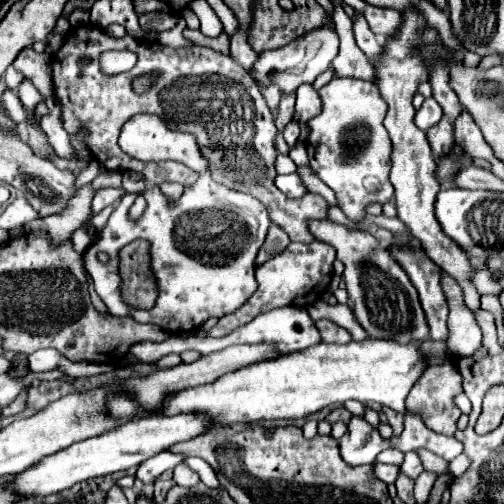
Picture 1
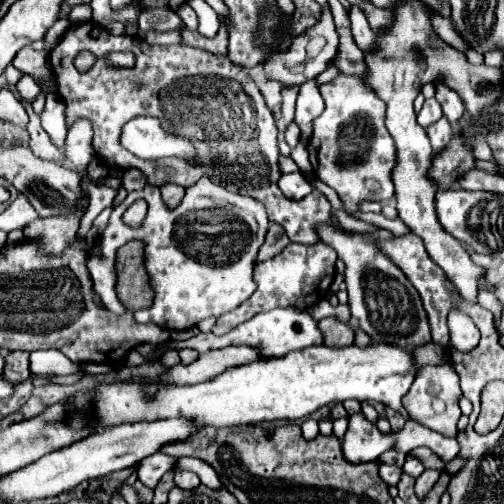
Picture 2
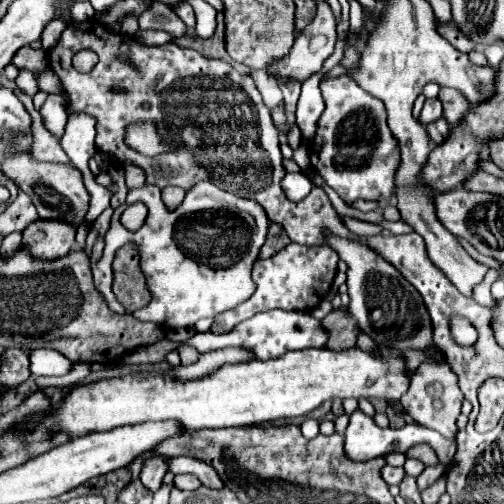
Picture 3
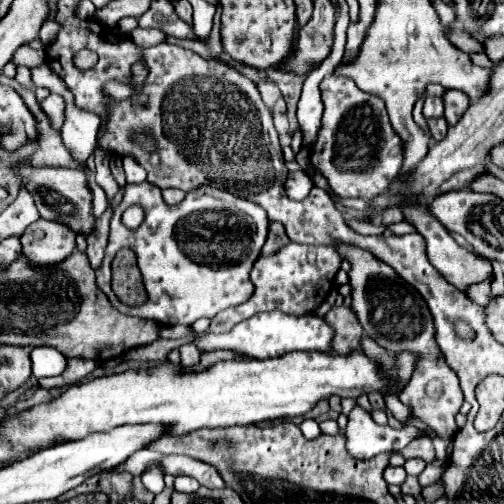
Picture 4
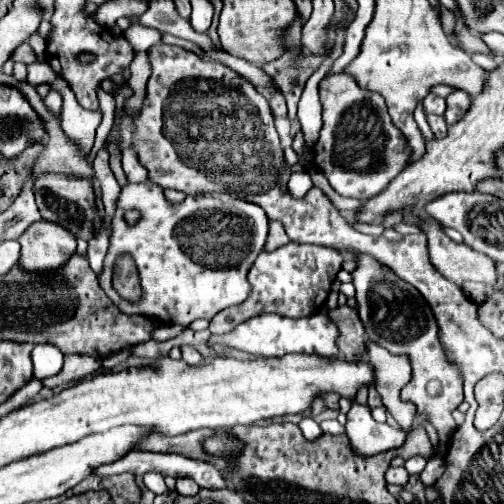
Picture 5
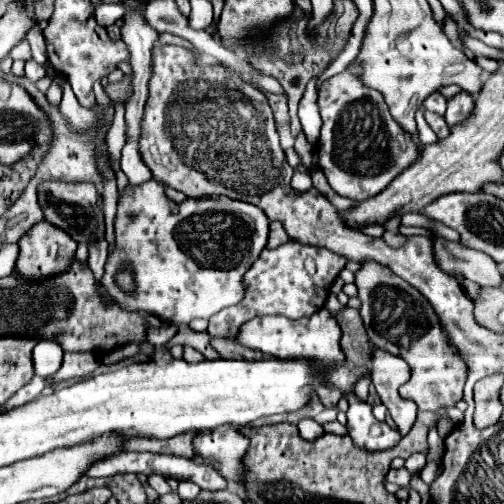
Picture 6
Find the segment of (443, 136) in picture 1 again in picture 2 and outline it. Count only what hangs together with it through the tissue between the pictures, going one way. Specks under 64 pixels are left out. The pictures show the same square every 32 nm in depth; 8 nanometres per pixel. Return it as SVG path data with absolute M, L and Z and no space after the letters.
M440 118L436 124L430 124L430 128L426 132L428 132L428 138L430 138L434 152L438 152L440 148L444 148L450 142L454 128L450 126L450 122L446 118Z

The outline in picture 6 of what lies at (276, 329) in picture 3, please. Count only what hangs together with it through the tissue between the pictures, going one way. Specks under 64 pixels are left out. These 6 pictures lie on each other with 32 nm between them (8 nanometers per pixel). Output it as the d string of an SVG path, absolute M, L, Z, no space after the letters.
M322 308L320 312L314 312L310 318L300 320L280 316L254 318L242 326L240 334L236 336L236 342L250 350L260 350L282 360L286 358L286 360L316 360L316 364L344 364L346 356L340 348L340 338L342 330L336 318L326 308Z

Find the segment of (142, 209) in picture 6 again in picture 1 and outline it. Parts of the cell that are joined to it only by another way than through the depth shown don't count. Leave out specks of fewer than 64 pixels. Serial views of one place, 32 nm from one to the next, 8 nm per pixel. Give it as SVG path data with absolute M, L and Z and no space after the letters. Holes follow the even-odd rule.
M200 176L200 180L194 186L184 188L184 194L176 204L170 204L158 188L146 188L142 194L148 202L144 216L138 222L128 220L128 210L134 204L134 198L138 194L126 194L120 200L120 204L114 208L114 212L110 214L108 224L100 232L98 240L84 254L86 270L92 276L96 294L106 304L108 312L114 314L114 316L130 314L136 322L156 324L156 326L164 328L164 332L184 334L184 332L190 332L190 330L198 328L210 316L220 318L220 316L240 308L258 288L256 278L254 278L254 262L256 262L256 254L258 254L260 246L264 244L268 226L270 226L270 218L268 218L268 212L266 212L264 204L260 204L250 194L234 192L234 190L214 182L210 176ZM138 238L150 242L150 256L152 256L150 270L152 270L154 278L158 280L158 298L156 298L156 304L150 310L134 310L134 308L126 306L124 300L122 300L119 251L124 244L128 244L132 240L138 240ZM96 252L106 252L110 256L110 262L102 264L96 258Z

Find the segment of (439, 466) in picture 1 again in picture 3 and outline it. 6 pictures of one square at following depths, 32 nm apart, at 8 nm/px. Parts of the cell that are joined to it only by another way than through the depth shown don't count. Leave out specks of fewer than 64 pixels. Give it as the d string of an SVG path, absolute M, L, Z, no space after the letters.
M414 444L408 452L404 452L406 458L418 458L422 460L426 466L430 464L438 464L438 458L434 454L434 450L430 448L430 444Z

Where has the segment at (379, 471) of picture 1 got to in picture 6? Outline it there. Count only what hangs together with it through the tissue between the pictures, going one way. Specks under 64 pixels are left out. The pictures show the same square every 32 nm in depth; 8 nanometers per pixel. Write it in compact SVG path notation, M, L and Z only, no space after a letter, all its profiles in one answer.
M406 468L390 470L390 472L386 474L386 480L392 482L392 484L396 484L396 486L400 486L400 488L406 488L406 486L410 484L410 478L412 478L412 474L410 474Z

